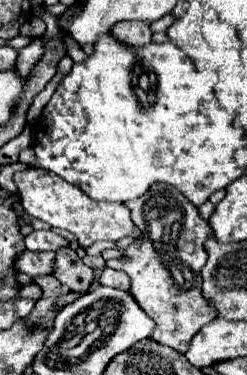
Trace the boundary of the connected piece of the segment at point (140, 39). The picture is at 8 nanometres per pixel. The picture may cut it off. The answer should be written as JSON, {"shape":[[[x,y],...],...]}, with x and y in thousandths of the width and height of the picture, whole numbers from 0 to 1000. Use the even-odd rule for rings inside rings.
{"shape":[[[498,53],[482,64],[466,64],[466,75],[449,80],[449,91],[514,117],[514,123],[538,123],[538,128],[579,128],[587,117],[611,112],[611,64],[579,64],[579,53]]]}

